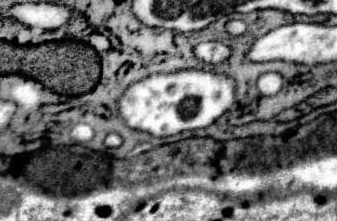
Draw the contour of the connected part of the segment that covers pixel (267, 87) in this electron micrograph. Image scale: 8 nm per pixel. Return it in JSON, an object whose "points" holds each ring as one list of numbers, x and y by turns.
{"points":[[267,72,257,80,257,88,263,96,277,94,281,90,281,86,283,86,283,76,277,72]]}

